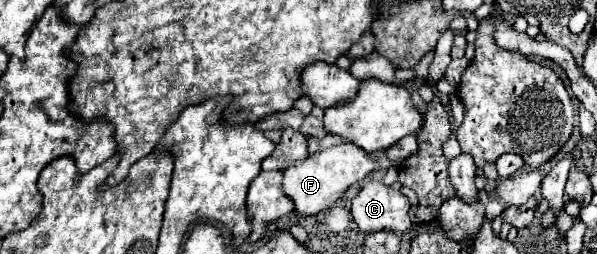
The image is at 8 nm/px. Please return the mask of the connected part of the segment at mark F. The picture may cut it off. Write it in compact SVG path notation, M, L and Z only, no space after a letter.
M342 143L330 149L324 149L316 155L310 155L304 161L294 163L290 169L284 171L284 193L288 199L292 199L294 209L298 215L318 215L320 211L330 209L342 195L348 191L354 183L362 181L376 161L370 159L370 155L364 149L358 149L354 143Z

